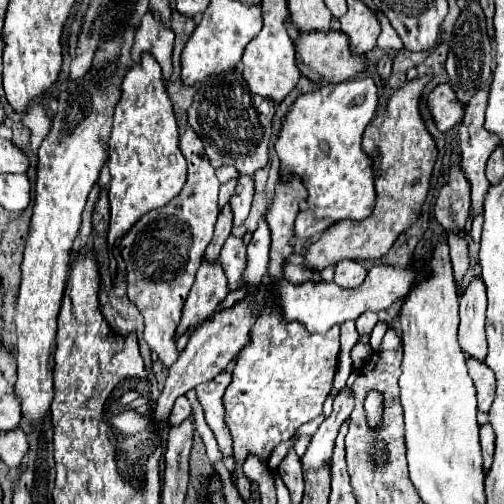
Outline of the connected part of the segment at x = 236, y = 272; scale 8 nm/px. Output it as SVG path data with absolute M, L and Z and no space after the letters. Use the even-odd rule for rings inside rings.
M230 235L220 251L220 261L222 267L226 271L228 277L228 289L234 291L240 287L240 279L242 279L242 271L246 265L246 243L240 237Z

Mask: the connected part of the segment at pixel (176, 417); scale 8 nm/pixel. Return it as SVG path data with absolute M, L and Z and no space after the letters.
M178 397L172 411L170 411L170 417L168 417L168 425L170 427L178 427L184 419L188 419L188 415L192 413L192 407L188 403L186 397Z

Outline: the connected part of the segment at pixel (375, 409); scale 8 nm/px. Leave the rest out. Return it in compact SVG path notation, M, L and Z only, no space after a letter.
M370 391L366 395L366 401L364 401L364 411L366 411L366 423L376 429L382 421L382 409L384 409L384 401L382 401L382 393L378 391Z

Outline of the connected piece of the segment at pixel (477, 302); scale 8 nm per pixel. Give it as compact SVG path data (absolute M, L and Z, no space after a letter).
M474 279L460 297L460 329L458 343L464 353L472 355L480 363L486 361L486 287L482 279Z

